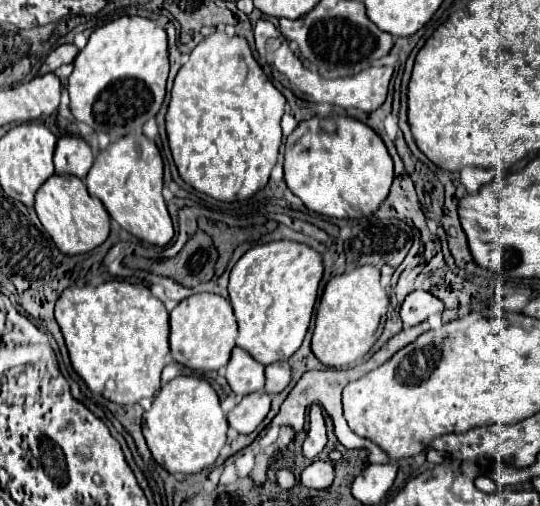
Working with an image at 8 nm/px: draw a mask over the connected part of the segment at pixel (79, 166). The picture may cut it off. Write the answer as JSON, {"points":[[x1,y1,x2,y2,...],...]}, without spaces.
{"points":[[78,136,58,138,54,152,56,174,72,174,84,180,88,170,92,168,92,162,94,162,92,148,82,138]]}

